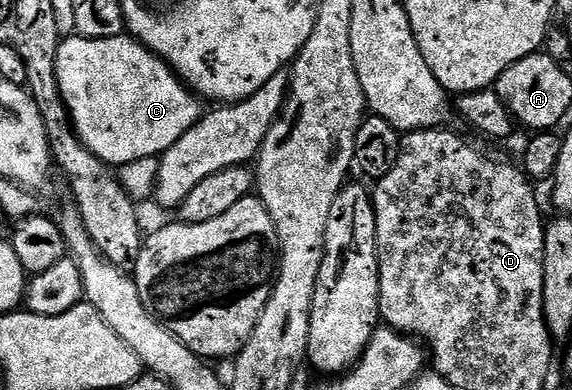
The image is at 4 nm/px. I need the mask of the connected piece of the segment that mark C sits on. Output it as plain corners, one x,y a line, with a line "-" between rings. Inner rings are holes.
75,34
61,39
56,52
56,77
60,97
67,106
72,129
85,146
109,166
123,166
142,158
164,155
202,115
201,101
191,88
169,68
165,60
153,54
145,44
125,34
105,40
87,40

